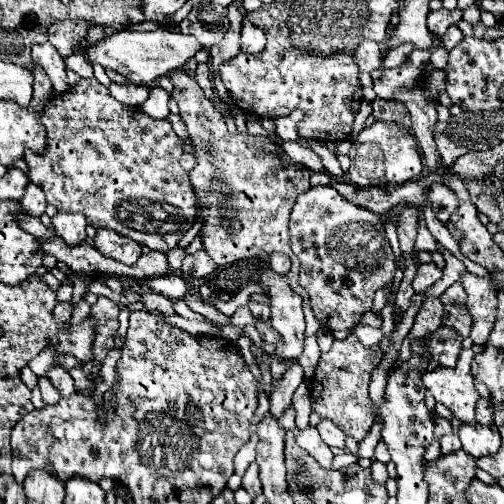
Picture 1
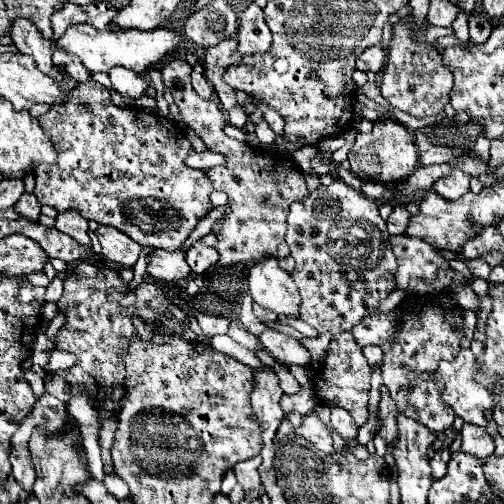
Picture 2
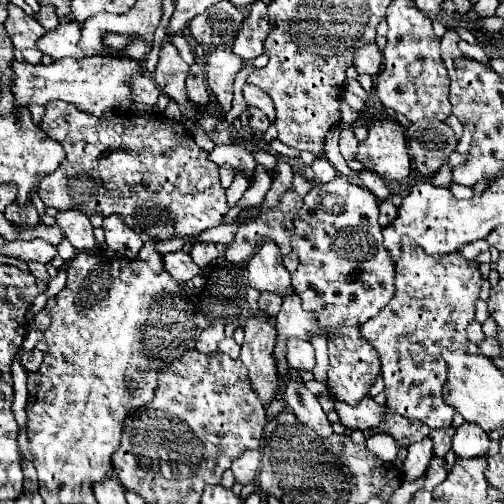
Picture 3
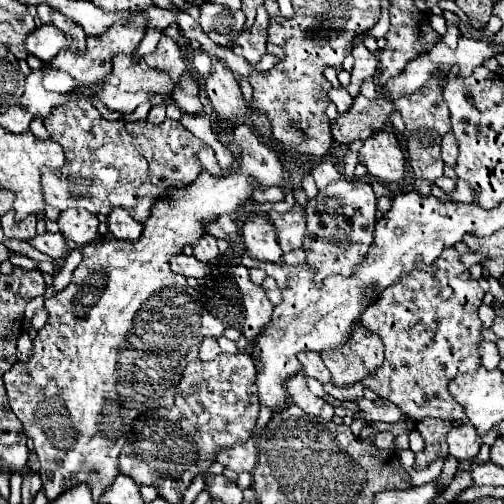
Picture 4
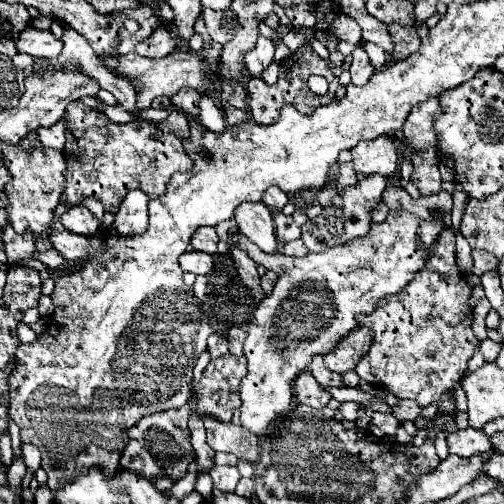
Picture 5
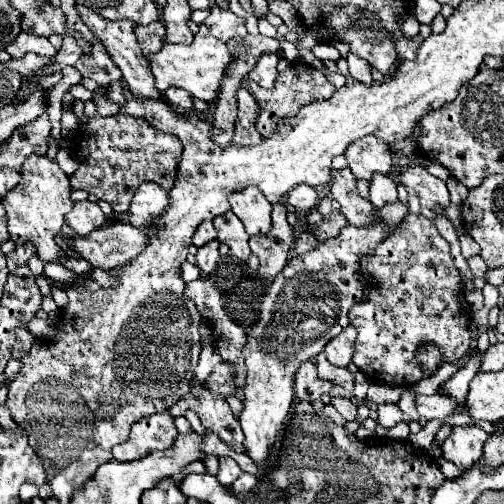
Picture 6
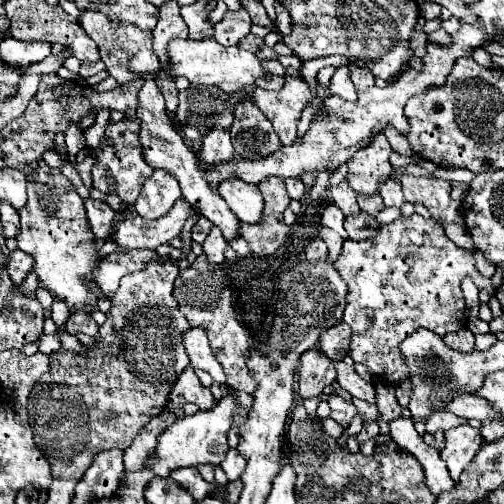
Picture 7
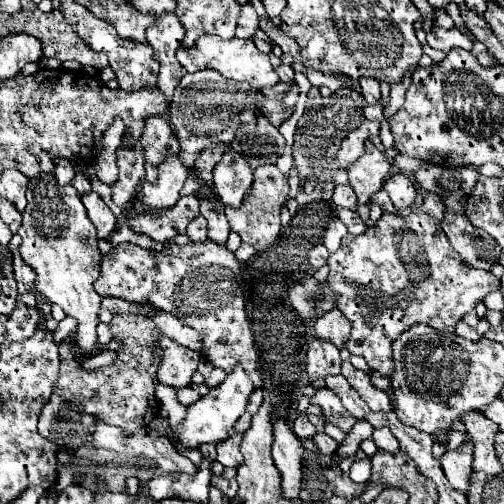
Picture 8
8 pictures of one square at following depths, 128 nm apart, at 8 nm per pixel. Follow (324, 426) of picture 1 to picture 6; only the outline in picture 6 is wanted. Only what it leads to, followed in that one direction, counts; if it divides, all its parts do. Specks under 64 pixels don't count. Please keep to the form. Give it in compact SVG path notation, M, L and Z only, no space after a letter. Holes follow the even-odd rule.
M434 394L434 396L416 396L414 398L416 410L420 416L424 416L426 420L444 420L448 414L452 414L452 410L458 406L454 398L450 396L442 396L442 394Z

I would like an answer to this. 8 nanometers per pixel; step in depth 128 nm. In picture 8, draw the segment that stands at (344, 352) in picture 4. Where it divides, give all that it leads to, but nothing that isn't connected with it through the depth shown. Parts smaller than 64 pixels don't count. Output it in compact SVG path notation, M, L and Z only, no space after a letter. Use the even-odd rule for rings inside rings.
M332 310L332 312L324 314L322 318L318 318L316 324L314 324L314 330L316 330L316 336L320 340L332 342L338 350L342 350L344 342L350 336L348 318L340 310Z

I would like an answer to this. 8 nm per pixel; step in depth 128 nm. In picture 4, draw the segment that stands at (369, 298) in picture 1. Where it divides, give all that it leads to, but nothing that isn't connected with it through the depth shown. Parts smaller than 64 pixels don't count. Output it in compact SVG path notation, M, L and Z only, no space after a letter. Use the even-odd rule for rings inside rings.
M360 178L334 180L318 190L316 198L306 202L306 234L302 250L306 252L306 262L314 268L312 282L320 286L322 280L332 274L352 276L352 270L364 262L366 250L372 246L372 232L376 226L374 212L376 196L372 186Z

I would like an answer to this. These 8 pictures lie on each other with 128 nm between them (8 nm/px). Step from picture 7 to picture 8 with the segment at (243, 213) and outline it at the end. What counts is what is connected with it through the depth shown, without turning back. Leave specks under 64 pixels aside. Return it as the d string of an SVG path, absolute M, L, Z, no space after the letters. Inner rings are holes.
M228 150L214 168L214 188L224 206L240 208L252 188L252 180L250 166L234 150Z

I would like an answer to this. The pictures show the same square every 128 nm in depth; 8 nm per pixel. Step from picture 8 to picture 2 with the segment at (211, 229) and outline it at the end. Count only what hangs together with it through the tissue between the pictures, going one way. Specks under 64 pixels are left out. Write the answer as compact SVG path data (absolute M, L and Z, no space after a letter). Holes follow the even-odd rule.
M154 250L152 256L148 258L146 272L156 282L182 282L190 276L186 254L182 254L180 250L176 252Z

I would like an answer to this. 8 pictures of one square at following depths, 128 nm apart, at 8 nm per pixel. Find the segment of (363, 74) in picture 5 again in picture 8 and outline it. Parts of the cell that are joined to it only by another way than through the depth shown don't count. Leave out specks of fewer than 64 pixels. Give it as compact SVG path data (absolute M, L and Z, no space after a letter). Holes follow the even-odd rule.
M364 78L364 80L358 80L358 82L362 86L362 96L366 98L366 102L376 104L380 100L380 82L372 80L372 78Z

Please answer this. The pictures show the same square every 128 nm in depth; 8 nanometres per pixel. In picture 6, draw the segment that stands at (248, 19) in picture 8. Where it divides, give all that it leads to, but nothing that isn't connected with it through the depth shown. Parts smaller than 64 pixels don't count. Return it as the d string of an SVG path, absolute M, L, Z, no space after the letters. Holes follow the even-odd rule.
M218 6L212 8L210 16L204 20L204 24L210 28L210 32L222 40L222 42L228 42L230 38L236 38L236 36L246 36L246 24L244 24L244 18L232 14L230 10L222 10Z

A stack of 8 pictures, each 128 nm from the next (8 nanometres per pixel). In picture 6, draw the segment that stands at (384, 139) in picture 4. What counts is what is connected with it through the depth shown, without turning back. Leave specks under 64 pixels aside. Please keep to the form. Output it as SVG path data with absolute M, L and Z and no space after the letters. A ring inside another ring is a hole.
M364 136L348 146L344 152L348 166L356 178L370 180L372 174L388 174L392 170L390 144L376 136Z

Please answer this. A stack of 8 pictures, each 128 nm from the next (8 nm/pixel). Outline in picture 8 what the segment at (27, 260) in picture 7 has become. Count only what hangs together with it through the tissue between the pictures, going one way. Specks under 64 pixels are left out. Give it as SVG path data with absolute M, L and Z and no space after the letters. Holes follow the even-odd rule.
M14 250L12 256L14 256L12 266L14 266L14 278L16 278L16 284L18 284L18 292L20 294L30 292L34 288L36 274L34 274L34 270L28 264L24 264L24 260L22 260L22 256L20 256L18 250Z

